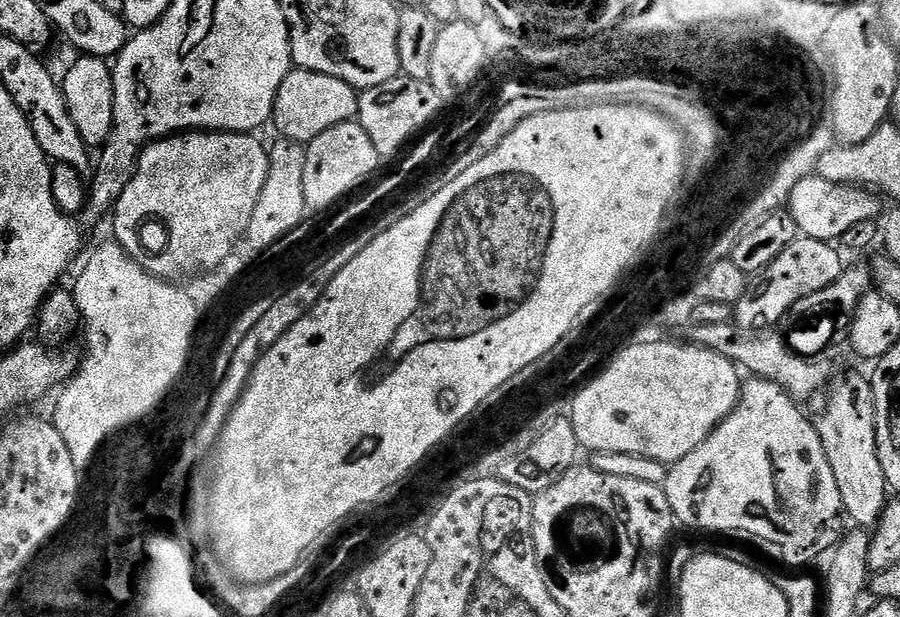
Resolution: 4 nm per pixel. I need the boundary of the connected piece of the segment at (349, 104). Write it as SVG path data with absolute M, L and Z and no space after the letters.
M296 68L288 73L278 90L276 105L272 111L272 120L285 141L296 141L306 146L322 130L338 126L347 120L356 120L360 110L360 98L357 89L350 87L342 78L330 78L314 70Z

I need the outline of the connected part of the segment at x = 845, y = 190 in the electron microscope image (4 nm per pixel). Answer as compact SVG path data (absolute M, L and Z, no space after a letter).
M812 175L794 187L788 211L801 235L834 242L843 239L845 232L859 222L879 219L884 212L881 201L883 199L877 193L862 186L827 182L821 176Z

